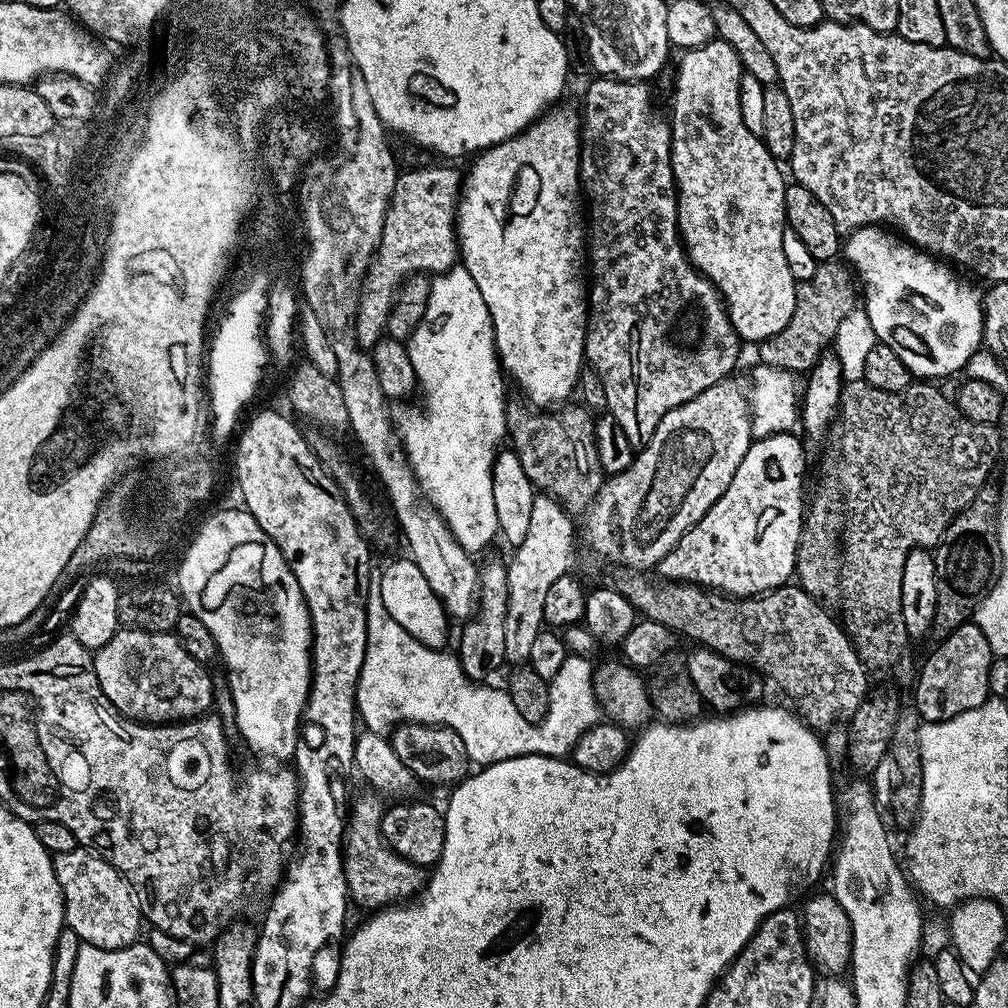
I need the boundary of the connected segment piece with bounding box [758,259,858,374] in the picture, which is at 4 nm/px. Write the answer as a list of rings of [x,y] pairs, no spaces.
[[[839,259],[817,263],[814,278],[797,283],[794,314],[790,314],[790,322],[786,322],[783,330],[769,340],[759,341],[759,363],[765,368],[777,368],[793,374],[811,372],[812,367],[836,339],[836,331],[842,318],[850,314],[857,304],[858,284],[854,279],[853,269]]]

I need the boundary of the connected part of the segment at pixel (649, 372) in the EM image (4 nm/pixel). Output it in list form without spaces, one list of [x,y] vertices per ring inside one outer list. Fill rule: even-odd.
[[[596,78],[591,81],[592,85],[584,92],[584,112],[582,108],[582,123],[580,125],[580,186],[582,196],[585,201],[592,203],[592,212],[590,208],[590,231],[586,236],[586,256],[590,261],[590,287],[588,290],[588,326],[584,334],[584,355],[590,367],[596,371],[598,378],[602,382],[602,386],[606,390],[606,402],[608,403],[607,411],[616,419],[618,426],[622,430],[622,434],[626,434],[626,438],[630,442],[633,450],[645,448],[650,442],[650,438],[654,438],[654,430],[658,430],[658,422],[662,422],[662,418],[670,410],[674,410],[678,406],[682,406],[686,402],[690,402],[690,398],[698,398],[698,394],[702,394],[702,390],[710,390],[710,386],[714,386],[718,382],[729,379],[733,375],[732,372],[736,368],[736,359],[740,356],[740,347],[742,341],[738,333],[734,330],[734,326],[728,317],[728,310],[724,306],[724,301],[720,299],[720,291],[708,281],[700,271],[692,265],[688,259],[688,254],[684,250],[684,241],[680,239],[680,227],[678,226],[678,202],[676,201],[676,179],[674,178],[674,170],[672,169],[672,126],[671,123],[652,105],[652,92],[648,89],[647,83],[639,80],[618,80],[615,78]]]

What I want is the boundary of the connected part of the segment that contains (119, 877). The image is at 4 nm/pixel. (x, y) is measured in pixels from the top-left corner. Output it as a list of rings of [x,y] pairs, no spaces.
[[[78,846],[74,850],[70,850],[70,854],[55,856],[52,865],[54,874],[58,878],[58,886],[62,886],[64,923],[67,928],[74,930],[74,934],[78,934],[81,942],[115,950],[128,948],[141,939],[142,913],[140,905],[136,903],[136,894],[125,880],[124,875],[110,862],[106,862],[99,852]]]

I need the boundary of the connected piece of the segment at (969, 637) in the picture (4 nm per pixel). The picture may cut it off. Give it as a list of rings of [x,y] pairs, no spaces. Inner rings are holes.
[[[974,622],[958,626],[958,630],[950,633],[946,639],[935,645],[937,648],[928,656],[928,661],[920,668],[920,677],[916,680],[916,701],[914,707],[920,713],[921,721],[937,724],[940,720],[949,720],[966,710],[980,710],[984,703],[990,700],[988,683],[990,682],[990,666],[993,662],[993,654],[990,650],[990,642],[986,642],[986,634],[978,630]]]

